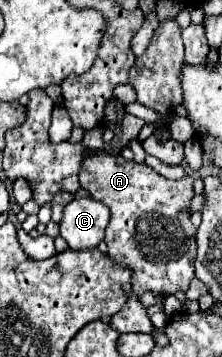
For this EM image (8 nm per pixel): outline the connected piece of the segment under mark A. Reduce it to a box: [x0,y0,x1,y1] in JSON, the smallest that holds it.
[79,152,195,296]

